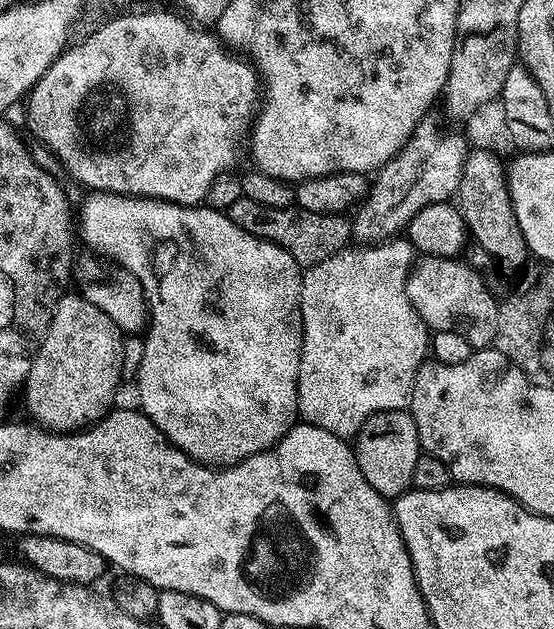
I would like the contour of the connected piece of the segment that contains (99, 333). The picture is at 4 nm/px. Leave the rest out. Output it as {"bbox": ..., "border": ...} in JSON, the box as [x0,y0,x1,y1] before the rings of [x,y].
{"bbox":[25,294,125,434],"border":[[[65,294],[57,302],[49,330],[31,360],[31,369],[25,381],[27,408],[31,411],[30,419],[56,434],[80,431],[102,420],[112,411],[116,403],[115,391],[123,380],[123,341],[125,333],[109,318],[109,314],[97,310],[81,294]]]}

